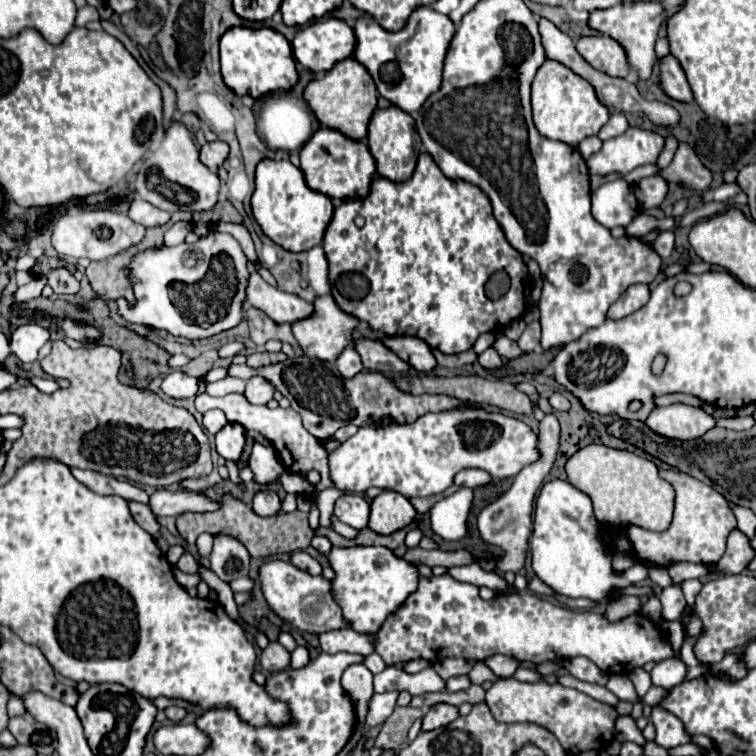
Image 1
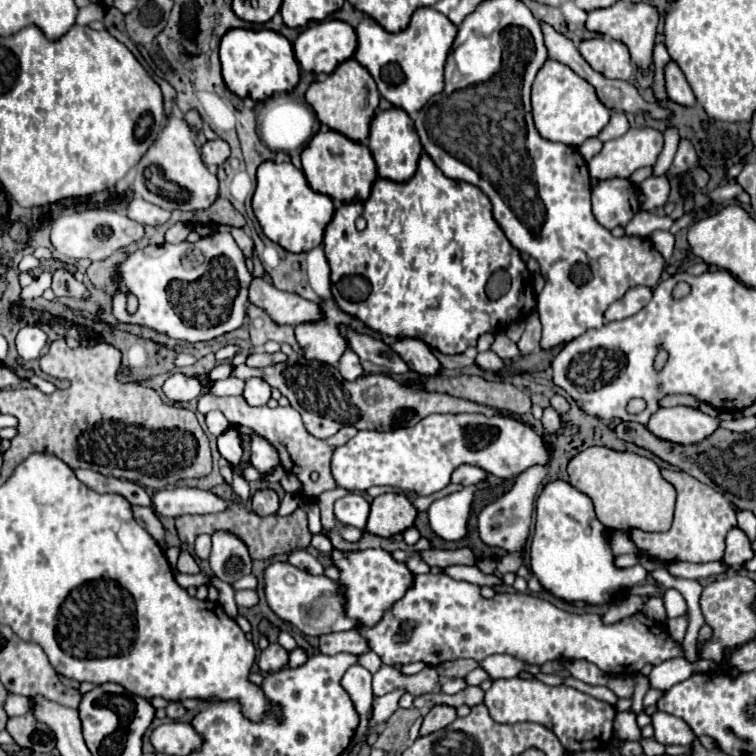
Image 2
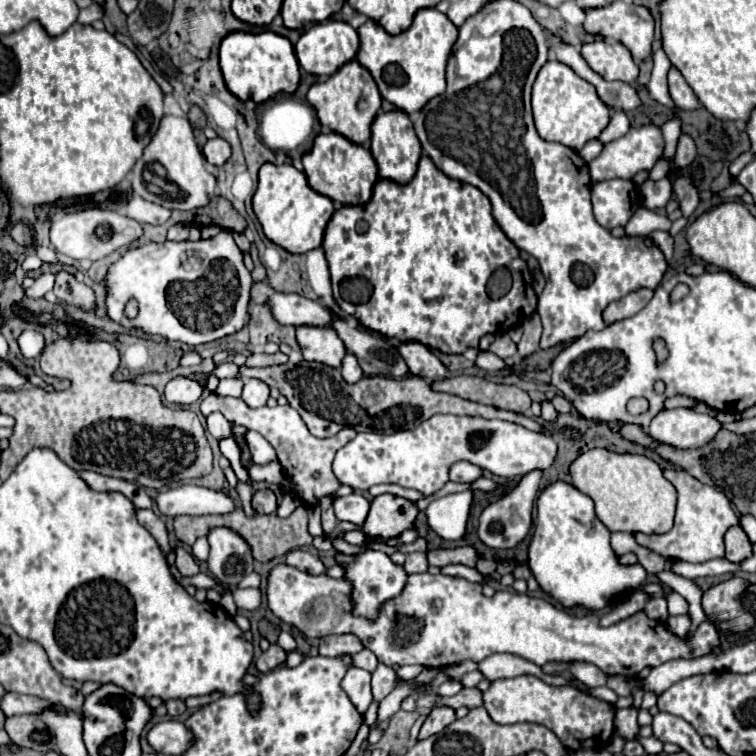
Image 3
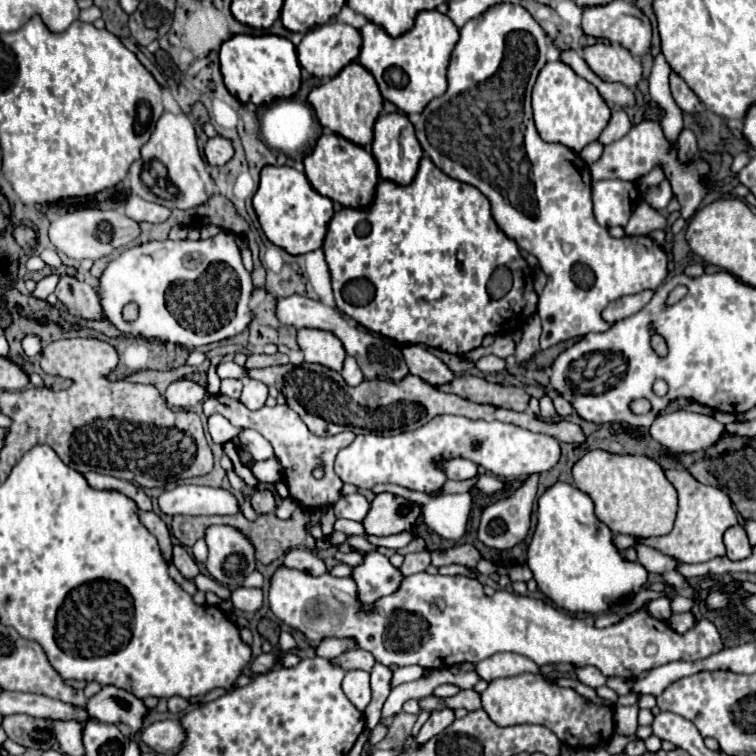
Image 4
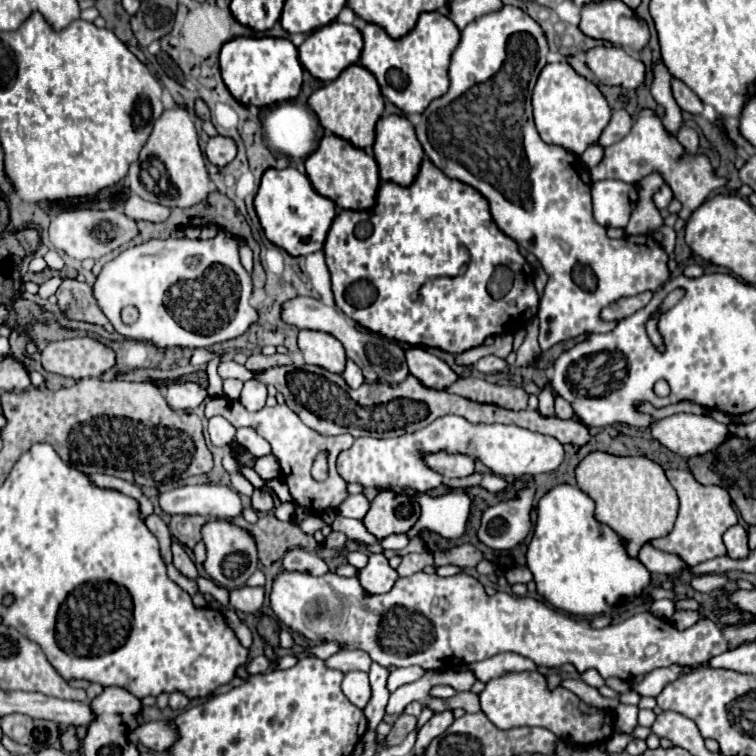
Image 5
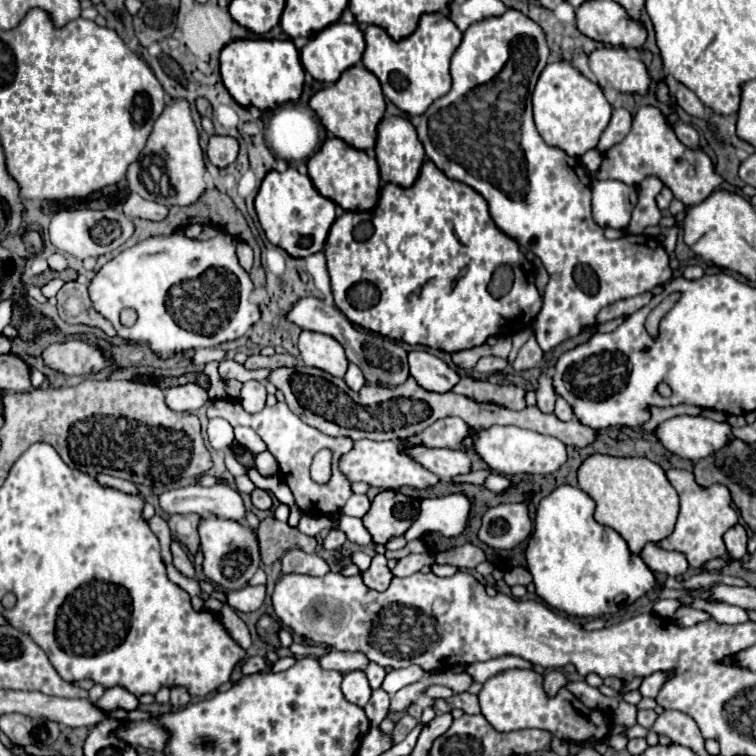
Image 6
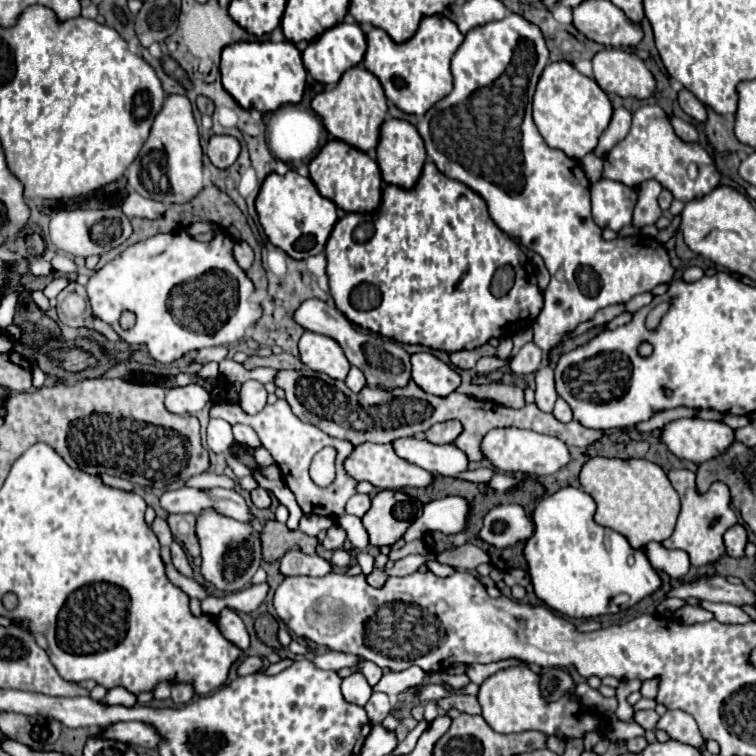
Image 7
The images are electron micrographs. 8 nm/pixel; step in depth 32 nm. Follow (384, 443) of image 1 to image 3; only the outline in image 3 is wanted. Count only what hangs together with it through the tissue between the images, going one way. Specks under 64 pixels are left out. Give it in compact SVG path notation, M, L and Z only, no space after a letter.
M436 414L414 430L396 434L360 432L334 456L332 470L340 484L354 490L368 490L374 484L398 484L414 488L424 496L438 492L448 482L448 472L456 462L470 462L500 478L518 478L530 470L546 470L556 458L556 442L540 432L532 432L516 422L484 420L482 416Z

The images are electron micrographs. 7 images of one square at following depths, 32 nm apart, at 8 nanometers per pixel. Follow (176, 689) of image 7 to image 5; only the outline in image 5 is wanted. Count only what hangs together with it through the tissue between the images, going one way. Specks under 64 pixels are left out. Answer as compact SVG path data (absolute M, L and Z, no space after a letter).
M174 692L174 694L170 694L170 702L168 702L168 706L170 706L172 710L186 710L186 708L190 706L190 700L188 700L184 694Z

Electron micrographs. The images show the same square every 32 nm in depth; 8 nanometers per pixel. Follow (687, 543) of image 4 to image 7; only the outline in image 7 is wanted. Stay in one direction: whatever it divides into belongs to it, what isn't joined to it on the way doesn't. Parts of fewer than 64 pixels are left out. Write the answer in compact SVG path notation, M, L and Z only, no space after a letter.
M688 469L670 470L668 472L668 480L676 488L676 492L680 494L682 510L680 510L680 516L678 516L674 534L668 540L664 540L662 546L664 548L670 548L670 550L674 550L674 548L676 550L684 550L690 556L690 564L692 566L704 566L704 564L710 564L710 562L718 560L726 552L724 542L722 542L722 534L730 526L734 526L738 522L736 512L730 506L728 486L716 482L716 484L710 486L708 492L702 494L696 488L694 472L690 472Z

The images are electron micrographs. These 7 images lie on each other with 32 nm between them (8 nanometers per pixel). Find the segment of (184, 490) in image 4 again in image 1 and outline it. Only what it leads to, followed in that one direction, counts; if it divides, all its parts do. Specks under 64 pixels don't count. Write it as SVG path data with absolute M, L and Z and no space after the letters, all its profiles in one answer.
M156 490L150 496L148 506L156 518L178 516L184 512L210 512L220 508L216 500L210 500L200 492L184 492L184 490L178 490L178 492Z

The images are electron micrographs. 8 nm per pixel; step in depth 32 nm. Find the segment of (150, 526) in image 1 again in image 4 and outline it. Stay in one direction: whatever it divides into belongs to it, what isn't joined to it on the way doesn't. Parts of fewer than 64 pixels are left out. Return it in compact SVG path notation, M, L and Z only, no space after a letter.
M140 512L138 516L140 516L140 522L156 536L156 540L158 540L158 544L160 544L162 556L164 556L166 560L170 560L170 558L172 558L170 532L168 532L166 524L162 522L162 518L160 518L158 514L154 514L154 512Z

